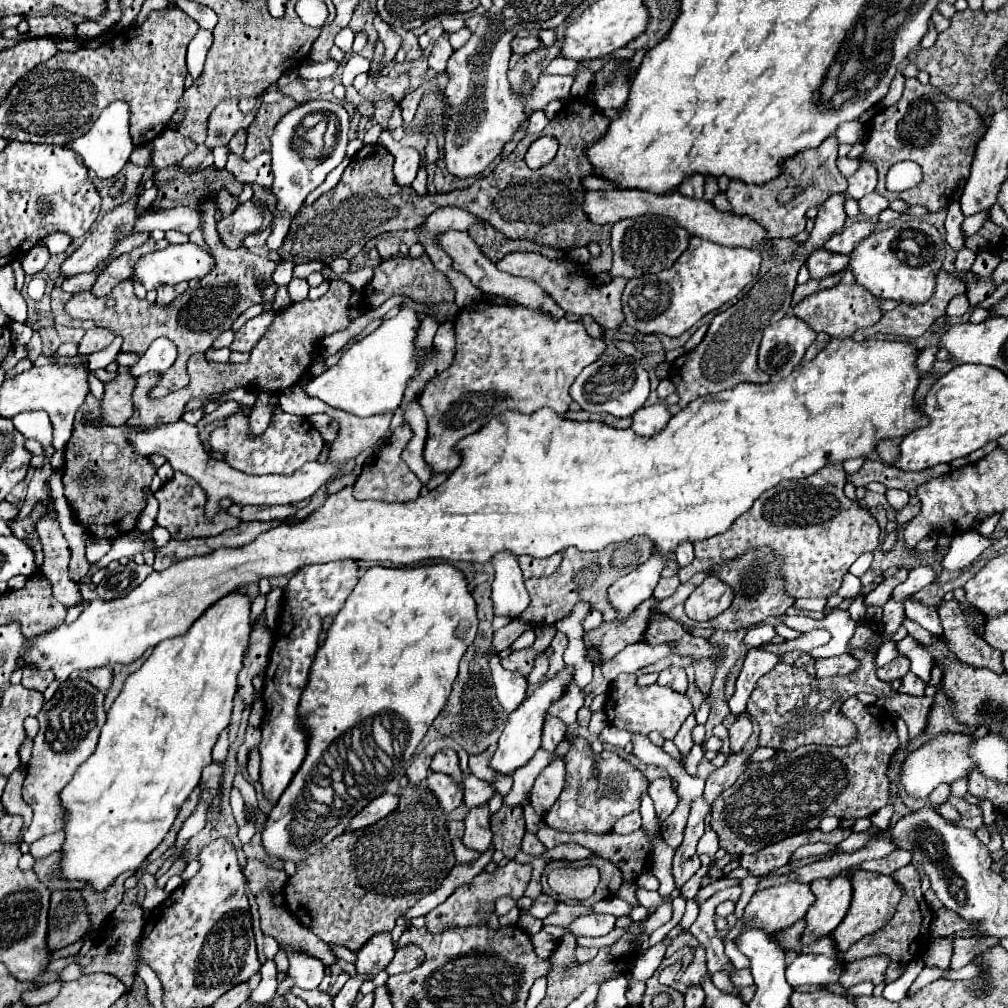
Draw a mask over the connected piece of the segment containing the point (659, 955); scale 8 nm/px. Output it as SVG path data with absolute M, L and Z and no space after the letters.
M661 942L657 946L641 952L637 956L637 962L635 962L633 970L631 970L631 980L629 982L647 980L651 974L655 974L655 970L659 968L659 964L661 964L661 960L665 956L665 950L667 950L667 946L665 946L665 942Z

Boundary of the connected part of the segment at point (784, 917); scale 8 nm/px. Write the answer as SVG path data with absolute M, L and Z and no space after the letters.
M787 882L783 886L755 892L743 914L743 930L757 926L759 930L765 930L769 938L777 940L777 934L801 920L813 902L815 898L809 884L801 882Z

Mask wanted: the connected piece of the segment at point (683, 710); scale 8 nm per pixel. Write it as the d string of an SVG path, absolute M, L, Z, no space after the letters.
M621 674L617 680L611 682L611 690L607 692L607 706L605 714L611 726L625 728L637 734L649 734L657 730L665 740L673 740L673 736L679 732L687 716L693 712L691 700L687 694L677 694L675 690L669 690L667 686L651 684L651 686L637 686L635 674Z

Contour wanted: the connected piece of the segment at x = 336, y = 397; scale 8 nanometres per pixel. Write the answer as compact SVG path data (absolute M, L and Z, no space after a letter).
M403 308L395 318L385 320L375 332L349 344L339 362L333 368L325 370L321 376L307 382L303 392L311 398L323 400L331 408L363 418L397 410L403 400L407 382L417 372L419 362L429 354L427 350L423 356L415 356L413 340L417 330L417 312L411 308Z

